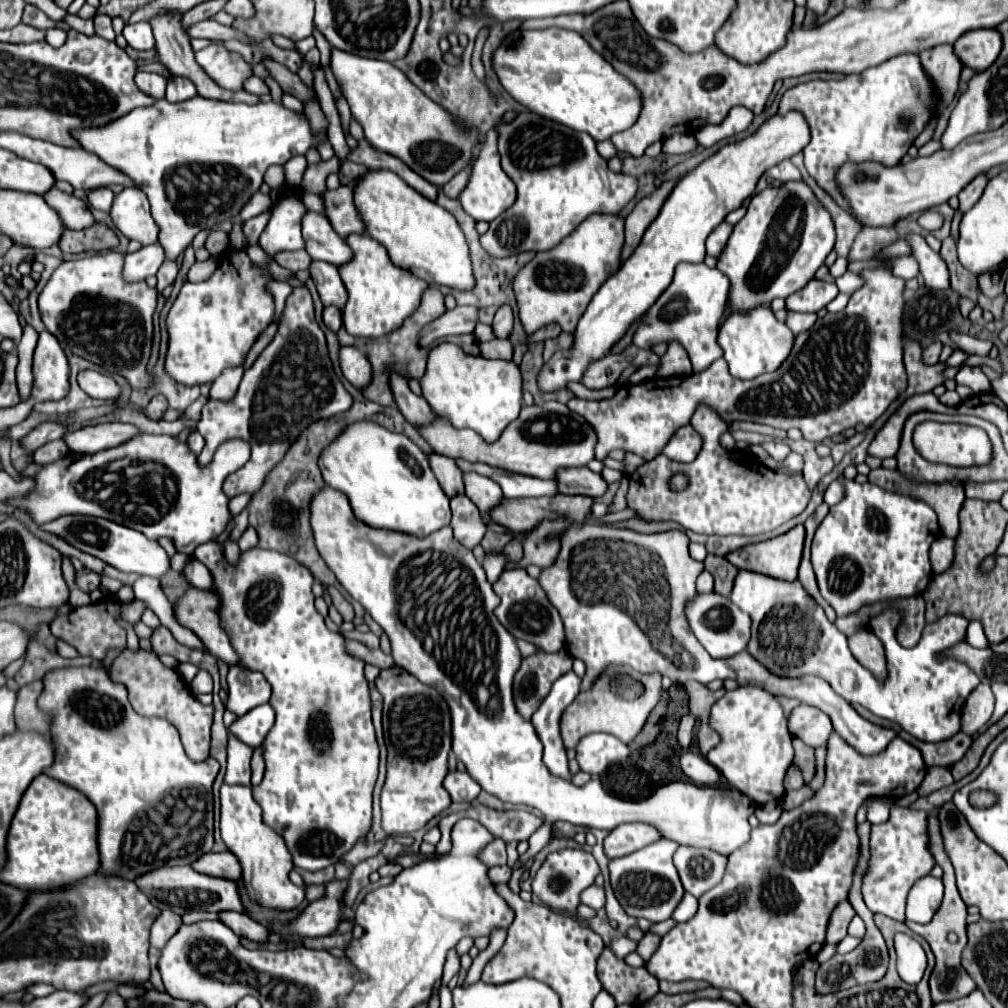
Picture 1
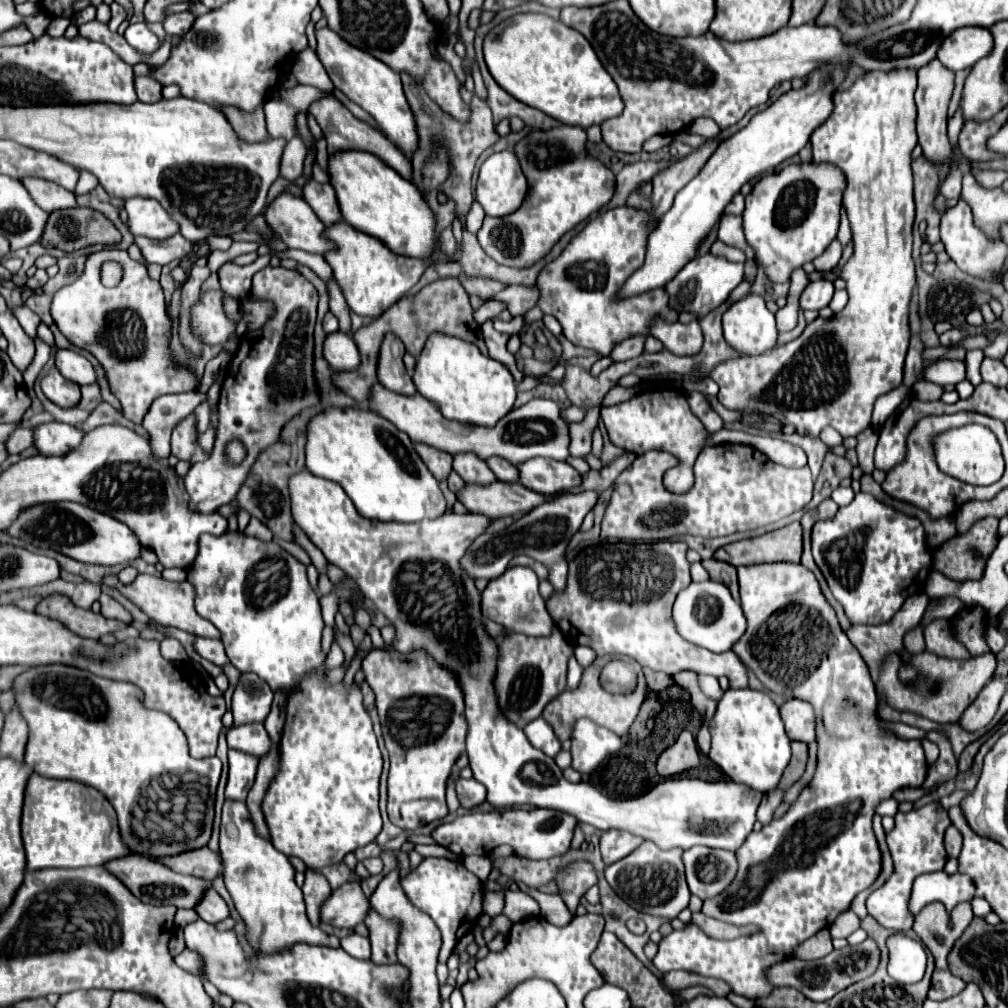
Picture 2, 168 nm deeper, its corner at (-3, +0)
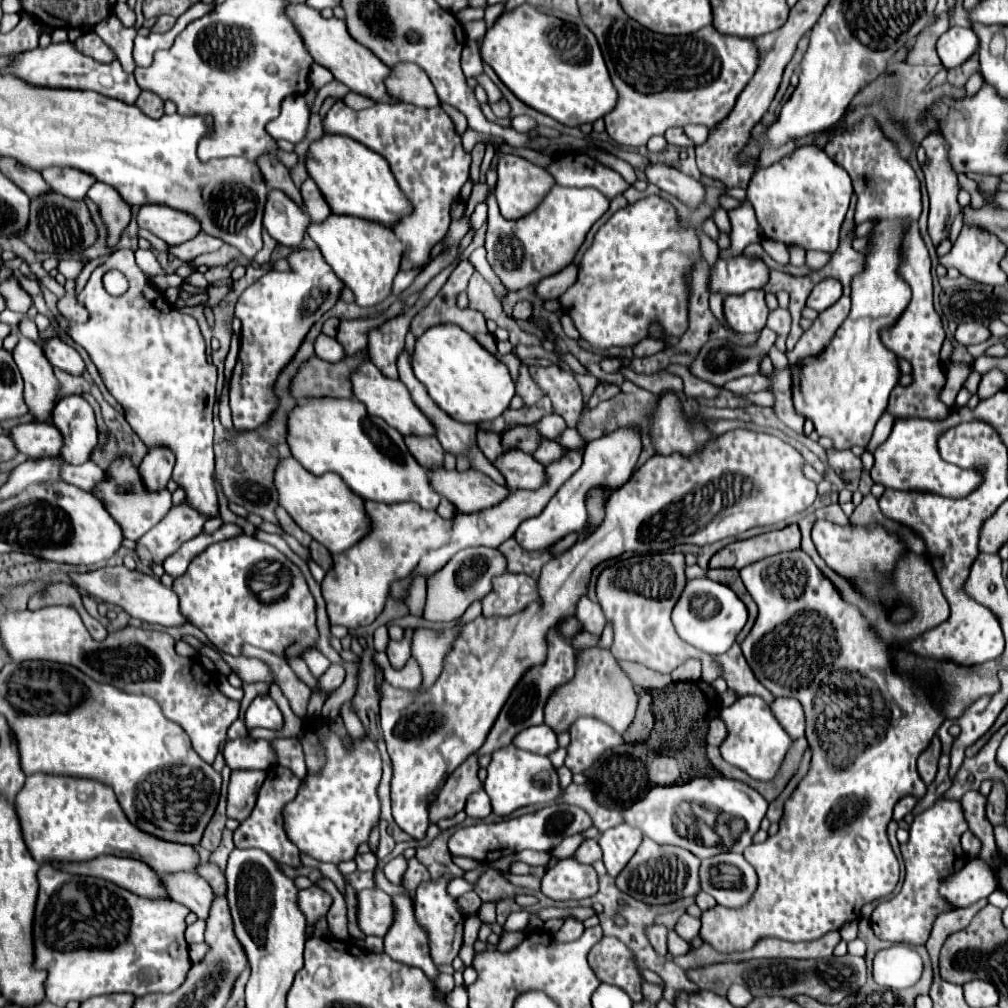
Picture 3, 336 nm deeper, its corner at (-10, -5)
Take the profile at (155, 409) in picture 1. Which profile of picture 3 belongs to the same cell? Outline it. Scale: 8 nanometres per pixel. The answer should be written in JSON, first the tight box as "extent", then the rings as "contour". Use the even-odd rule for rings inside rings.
{"extent":[139,447,175,489],"contour":[[[153,447],[145,455],[139,465],[139,473],[143,473],[143,483],[149,489],[163,489],[171,479],[175,465],[175,455],[167,447]]]}

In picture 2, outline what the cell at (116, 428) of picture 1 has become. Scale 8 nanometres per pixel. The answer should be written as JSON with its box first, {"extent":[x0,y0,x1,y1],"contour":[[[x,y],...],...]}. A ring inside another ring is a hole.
{"extent":[34,422,84,456],"contour":[[[48,422],[48,424],[40,424],[34,428],[34,436],[36,436],[36,450],[44,456],[54,456],[54,454],[66,454],[70,450],[74,450],[84,434],[82,430],[62,424],[62,422]]]}

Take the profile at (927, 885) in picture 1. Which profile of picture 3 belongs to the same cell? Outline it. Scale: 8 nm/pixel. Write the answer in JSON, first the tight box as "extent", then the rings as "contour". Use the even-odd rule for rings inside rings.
{"extent":[939,859,997,909],"contour":[[[973,859],[957,873],[945,877],[939,889],[947,903],[957,909],[963,909],[977,903],[979,899],[989,897],[997,889],[997,885],[991,869],[987,869],[983,861]]]}

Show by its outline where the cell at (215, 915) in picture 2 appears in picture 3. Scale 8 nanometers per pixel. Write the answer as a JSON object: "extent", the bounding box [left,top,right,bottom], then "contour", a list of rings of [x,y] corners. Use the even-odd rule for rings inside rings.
{"extent":[163,873,215,919],"contour":[[[173,873],[163,875],[163,879],[167,881],[167,889],[171,889],[173,901],[189,907],[199,919],[209,917],[215,891],[203,877],[197,873]]]}

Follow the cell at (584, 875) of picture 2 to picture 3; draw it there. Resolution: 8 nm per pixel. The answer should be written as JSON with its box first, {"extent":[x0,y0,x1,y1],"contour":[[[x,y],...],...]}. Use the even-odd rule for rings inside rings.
{"extent":[555,917,585,941],"contour":[[[569,917],[569,919],[565,919],[563,927],[555,933],[555,939],[559,939],[559,941],[575,941],[575,939],[579,939],[583,935],[583,931],[585,931],[583,921],[579,921],[575,917]]]}

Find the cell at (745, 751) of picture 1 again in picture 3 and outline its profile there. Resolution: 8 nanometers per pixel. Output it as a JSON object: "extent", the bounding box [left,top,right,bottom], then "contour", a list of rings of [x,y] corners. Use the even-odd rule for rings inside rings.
{"extent":[719,695,793,781],"contour":[[[755,695],[739,697],[733,705],[723,707],[719,717],[727,725],[727,737],[721,743],[723,759],[757,781],[771,781],[779,773],[781,763],[793,743],[793,739],[775,719],[771,707],[761,697]]]}

